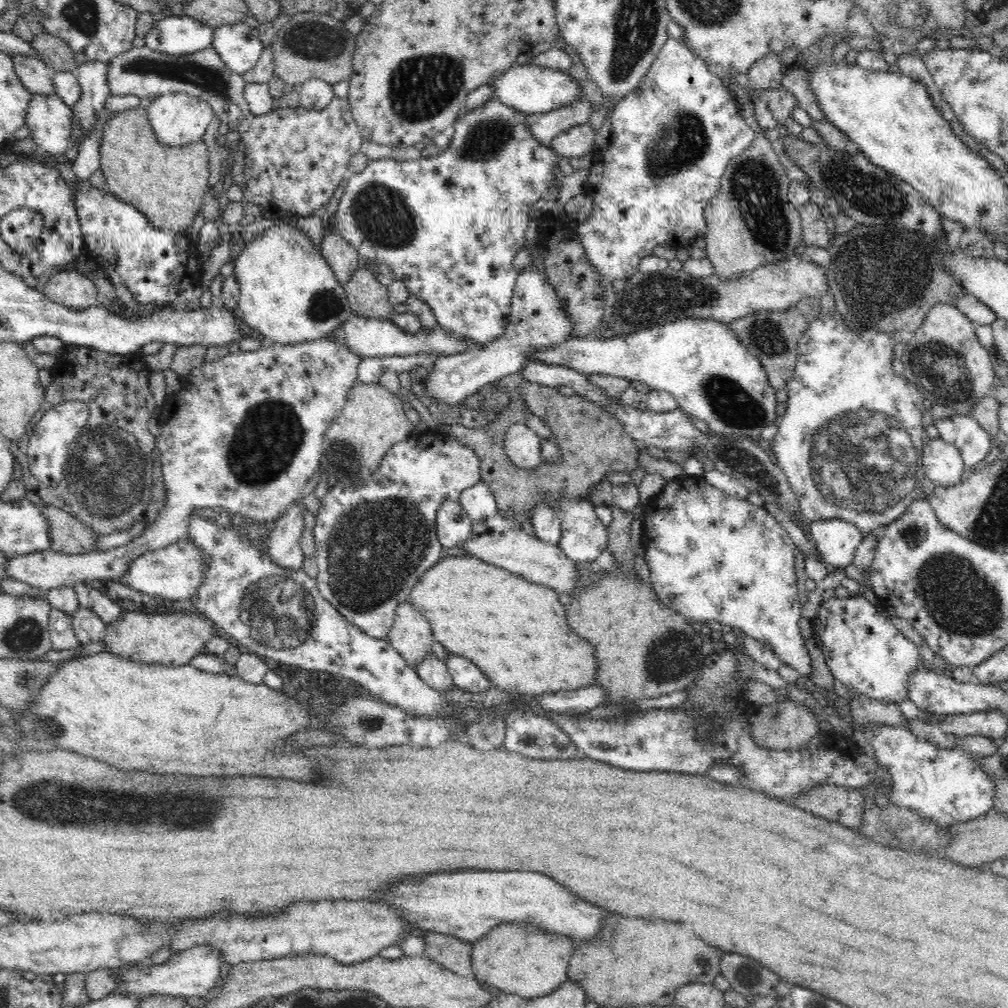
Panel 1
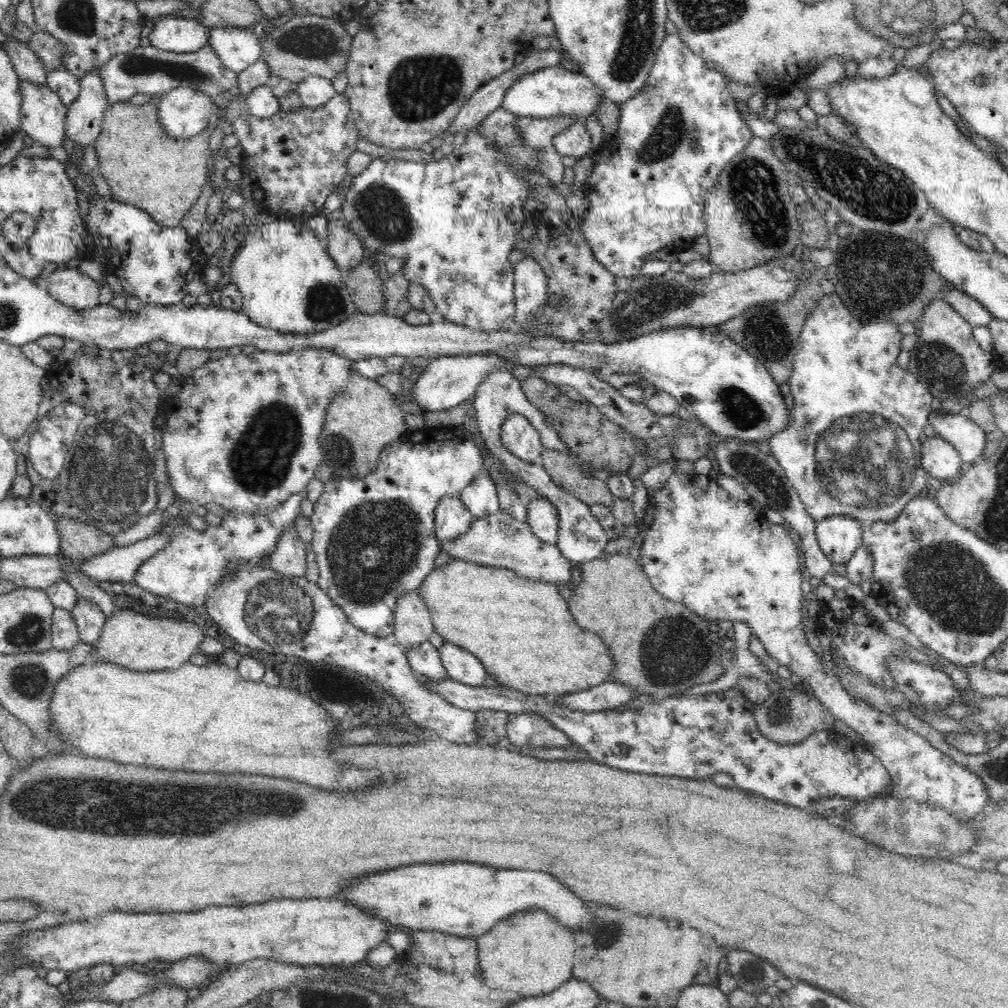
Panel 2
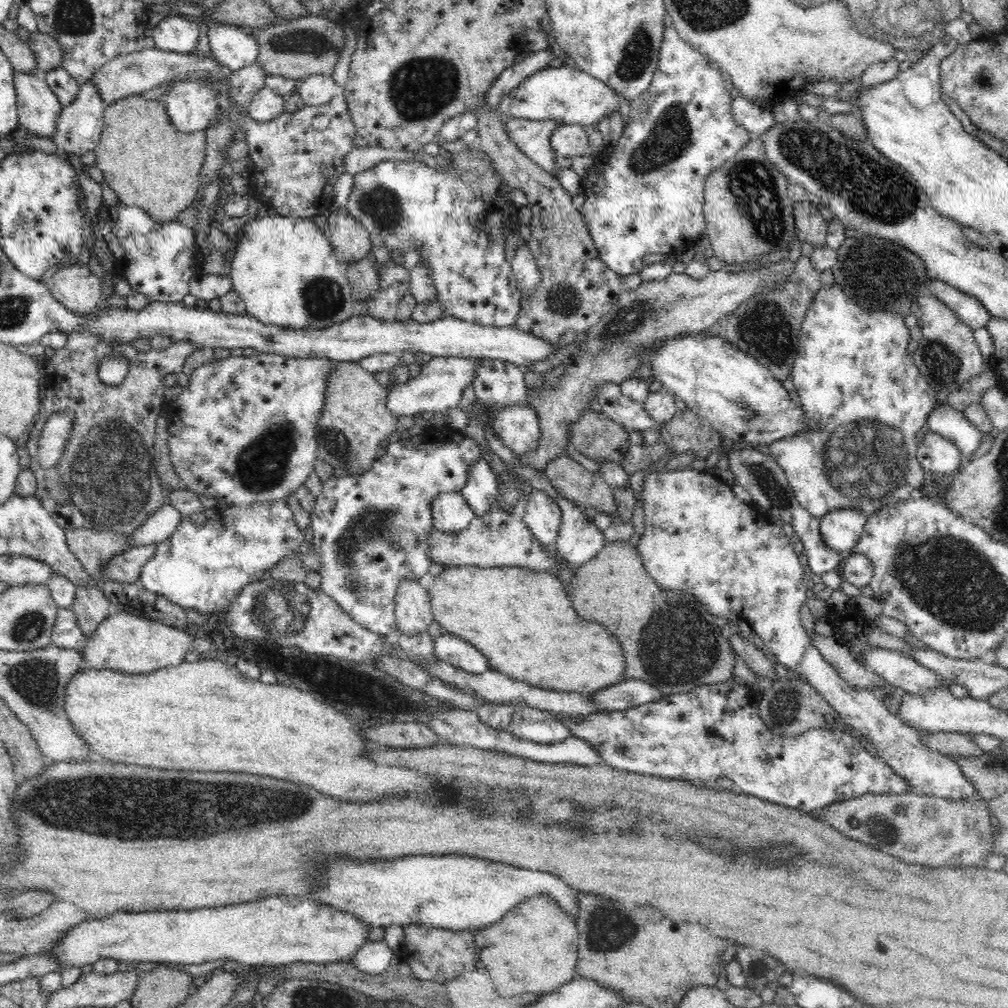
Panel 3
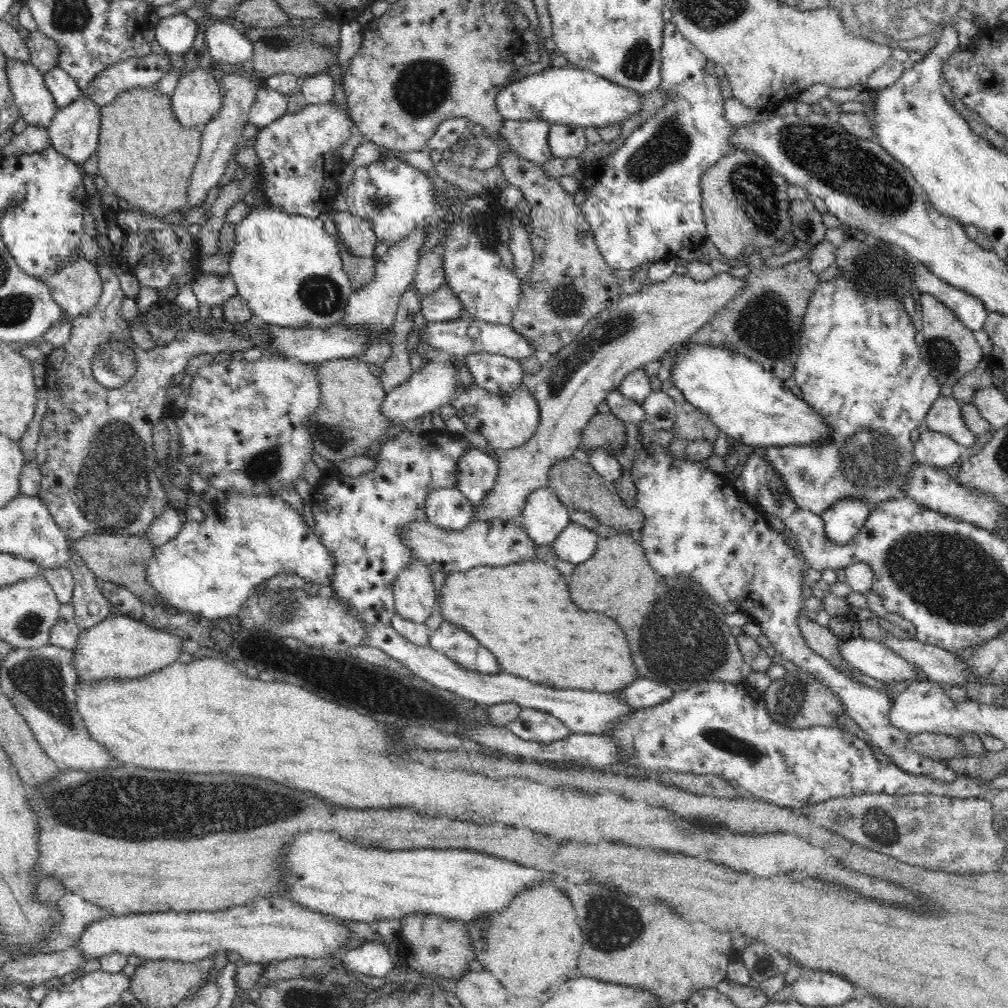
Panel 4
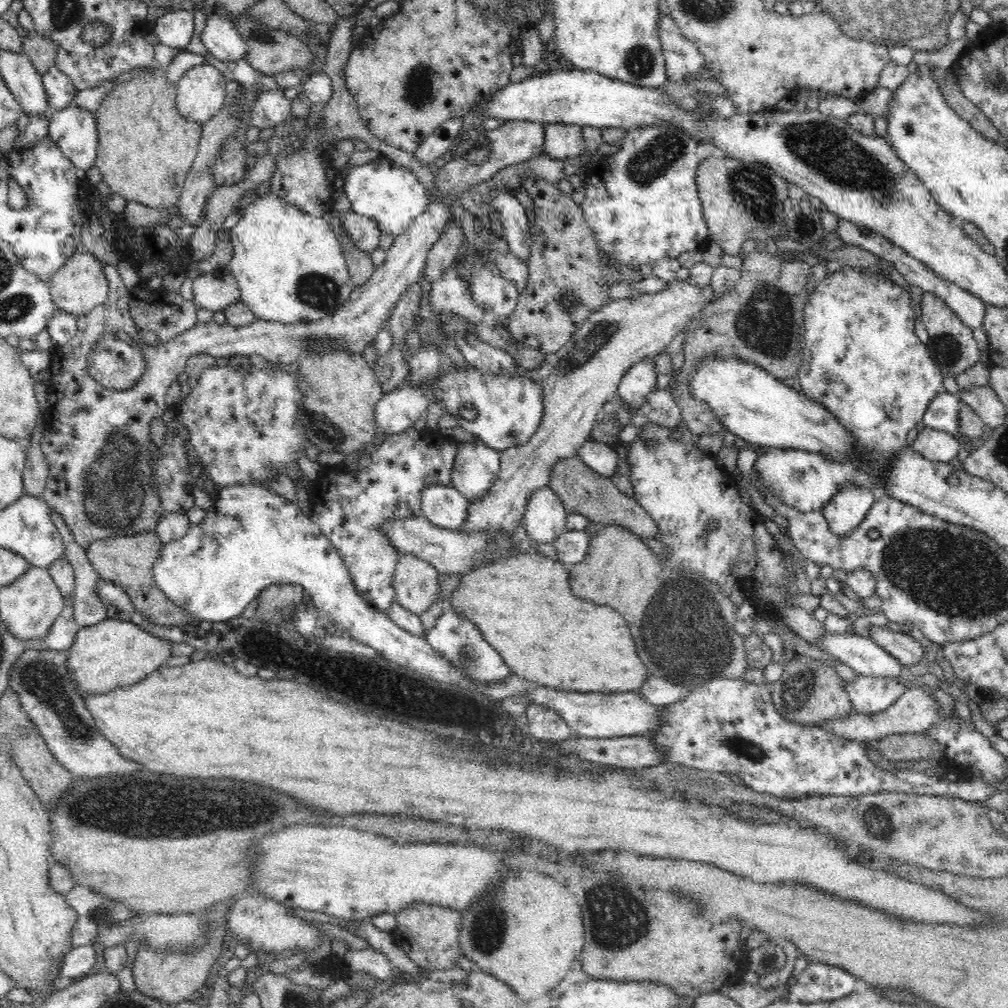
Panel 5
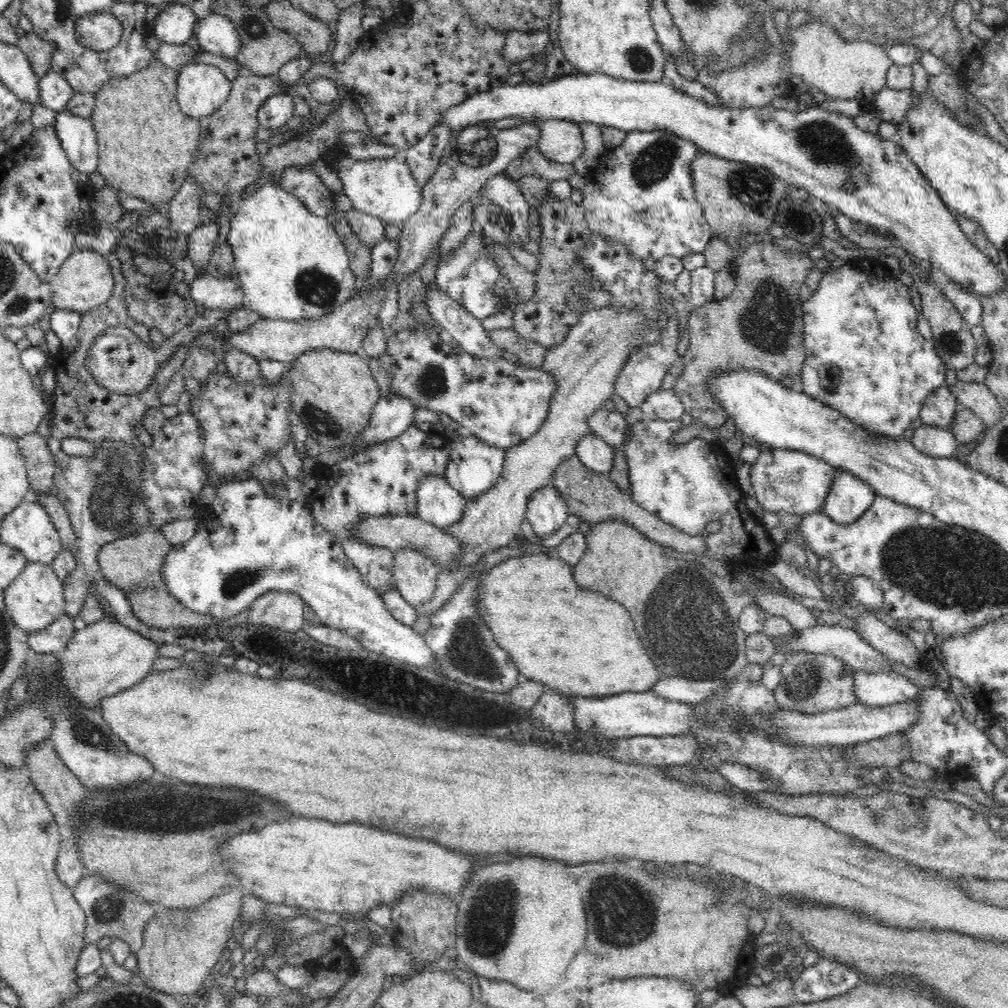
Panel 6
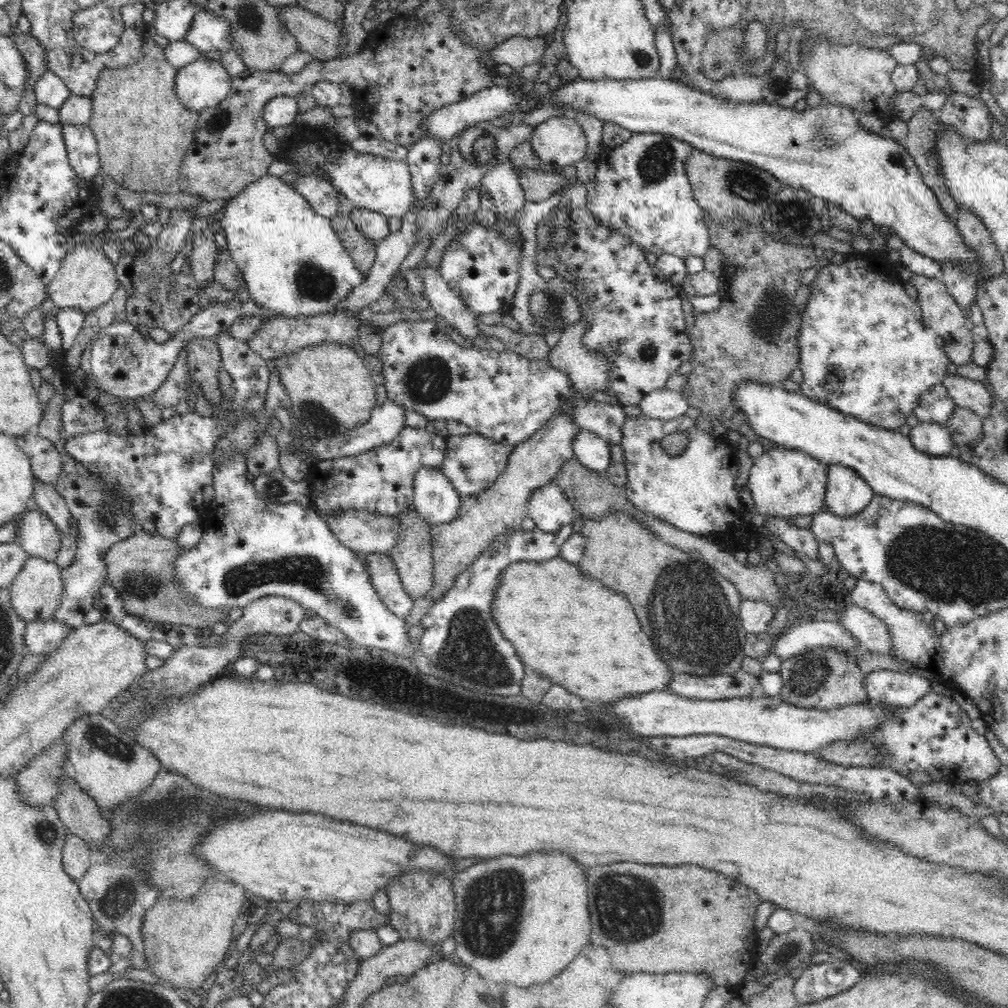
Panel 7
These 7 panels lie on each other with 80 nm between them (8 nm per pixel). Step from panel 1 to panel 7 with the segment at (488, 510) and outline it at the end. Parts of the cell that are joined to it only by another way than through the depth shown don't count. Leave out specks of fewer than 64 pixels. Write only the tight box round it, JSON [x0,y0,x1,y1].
[441,433,515,498]

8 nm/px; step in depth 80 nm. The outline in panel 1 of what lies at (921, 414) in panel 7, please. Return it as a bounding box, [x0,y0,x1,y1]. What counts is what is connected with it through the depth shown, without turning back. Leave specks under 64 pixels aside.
[934,413,992,469]

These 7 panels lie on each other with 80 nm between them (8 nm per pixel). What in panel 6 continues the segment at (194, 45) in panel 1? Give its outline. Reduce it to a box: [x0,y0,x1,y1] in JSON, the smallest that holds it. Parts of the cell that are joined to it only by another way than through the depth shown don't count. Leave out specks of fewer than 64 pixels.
[151,2,196,46]

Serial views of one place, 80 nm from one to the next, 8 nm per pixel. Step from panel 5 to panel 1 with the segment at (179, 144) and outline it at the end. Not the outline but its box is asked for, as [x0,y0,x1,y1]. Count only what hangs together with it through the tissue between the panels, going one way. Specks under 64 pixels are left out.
[100,107,209,232]

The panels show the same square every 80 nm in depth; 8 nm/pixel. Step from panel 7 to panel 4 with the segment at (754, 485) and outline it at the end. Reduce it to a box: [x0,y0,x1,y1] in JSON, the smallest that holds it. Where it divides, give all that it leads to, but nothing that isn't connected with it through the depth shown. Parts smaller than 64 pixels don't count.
[765,275,941,514]

